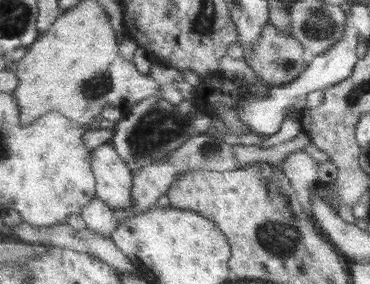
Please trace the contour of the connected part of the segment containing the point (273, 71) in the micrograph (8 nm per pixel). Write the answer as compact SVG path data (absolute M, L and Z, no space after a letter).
M268 21L262 25L250 56L243 58L257 77L273 86L292 82L309 61L304 47L291 34Z

